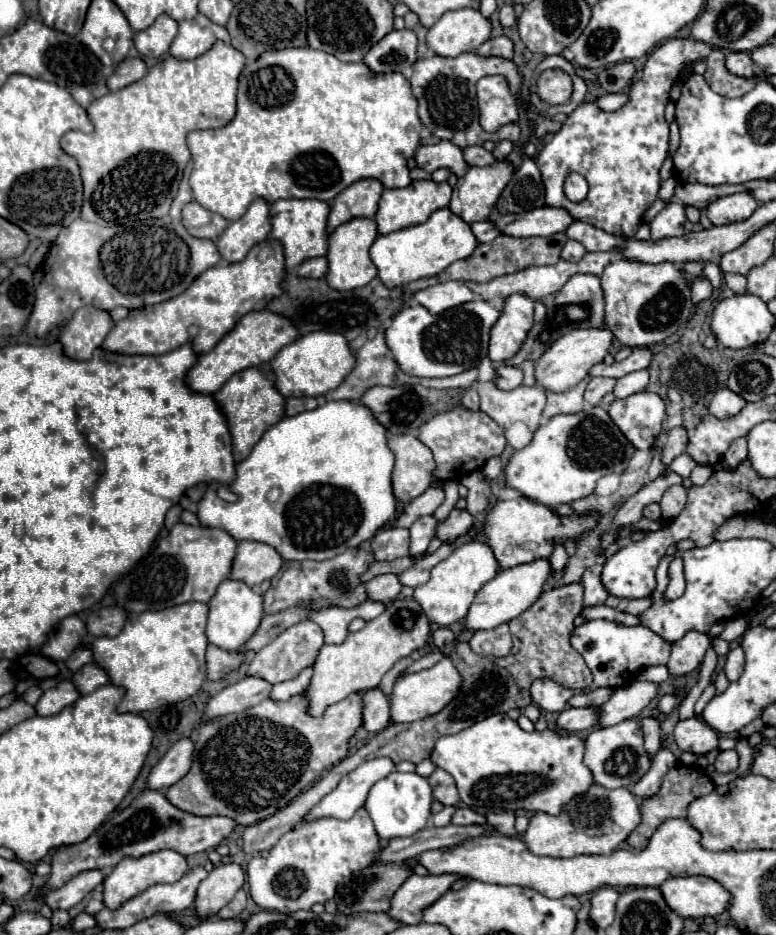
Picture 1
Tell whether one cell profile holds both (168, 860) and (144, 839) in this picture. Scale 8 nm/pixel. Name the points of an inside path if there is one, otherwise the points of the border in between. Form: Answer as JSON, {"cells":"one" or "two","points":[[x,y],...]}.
{"cells":"two","points":[[108,872],[125,858],[138,858],[142,855],[164,849],[179,851],[189,859]]}

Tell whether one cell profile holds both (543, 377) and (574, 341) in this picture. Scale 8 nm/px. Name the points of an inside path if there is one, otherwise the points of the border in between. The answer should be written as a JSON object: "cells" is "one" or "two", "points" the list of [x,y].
{"cells":"one","points":[[562,359]]}

